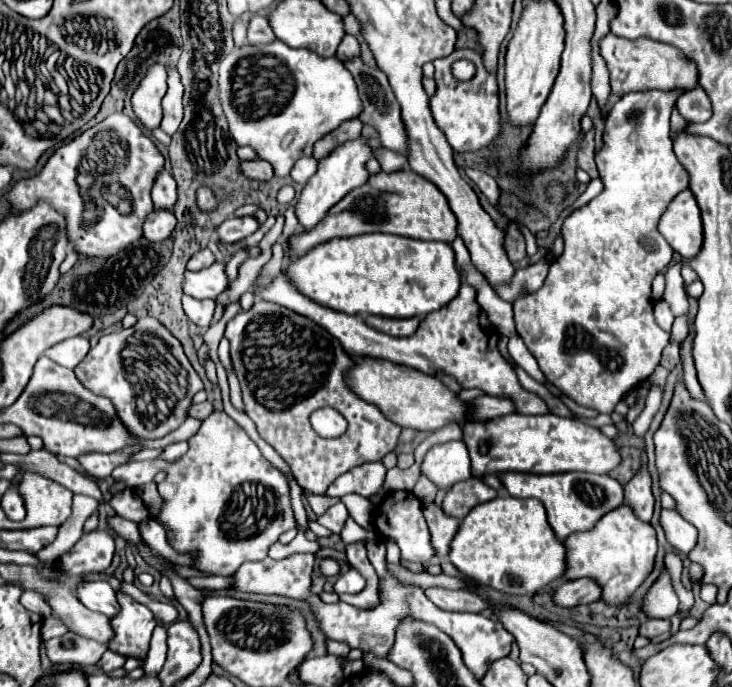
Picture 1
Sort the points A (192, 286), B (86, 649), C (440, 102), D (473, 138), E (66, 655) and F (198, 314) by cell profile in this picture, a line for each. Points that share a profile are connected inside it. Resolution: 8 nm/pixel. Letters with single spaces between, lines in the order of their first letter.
A
B E
C D
F

